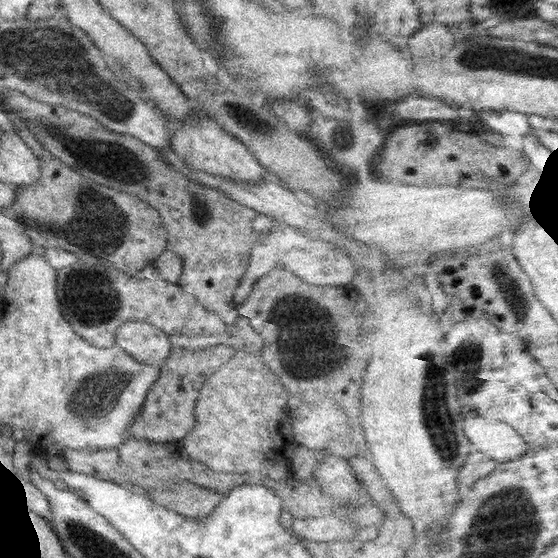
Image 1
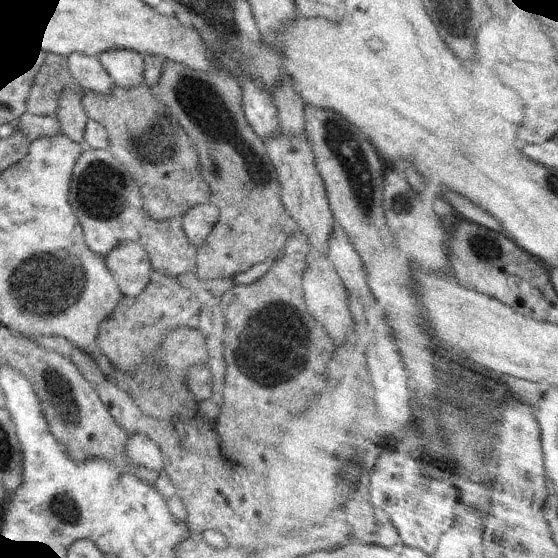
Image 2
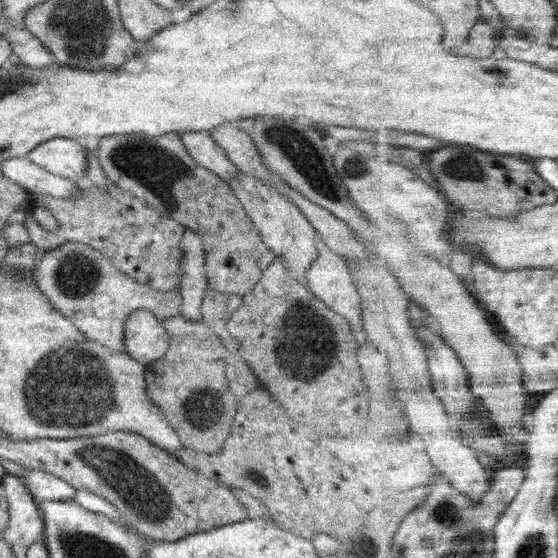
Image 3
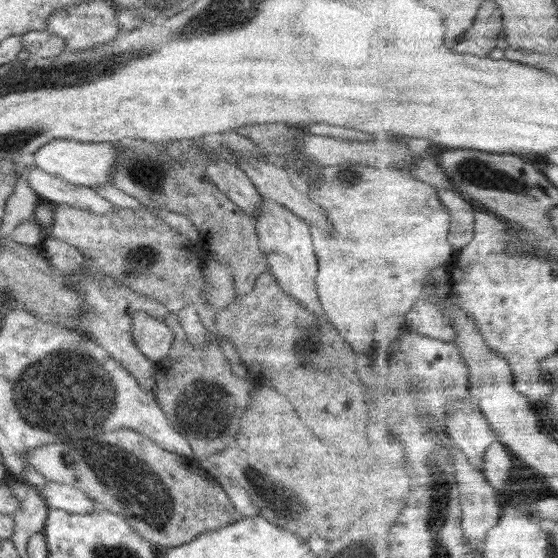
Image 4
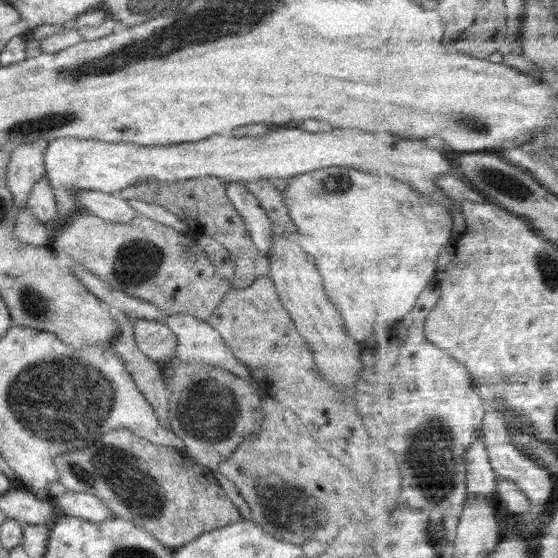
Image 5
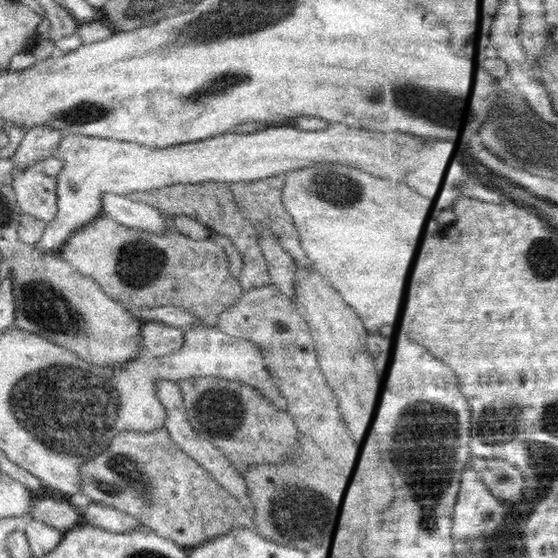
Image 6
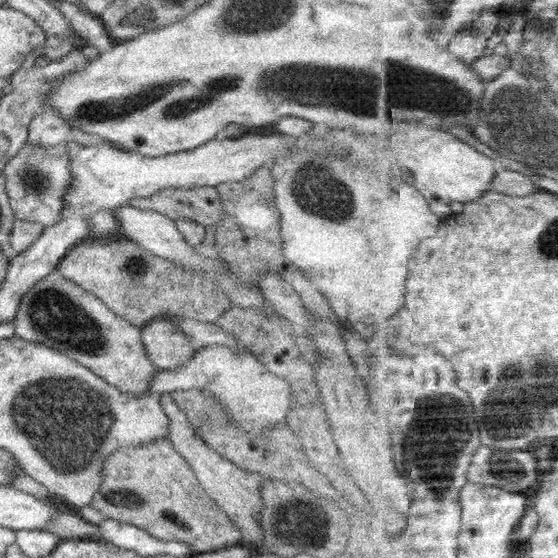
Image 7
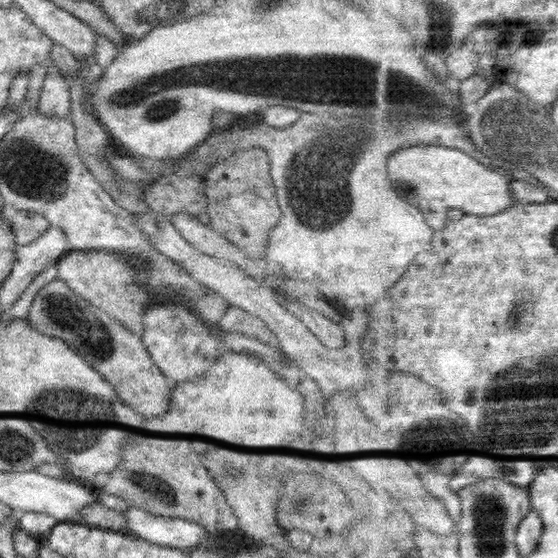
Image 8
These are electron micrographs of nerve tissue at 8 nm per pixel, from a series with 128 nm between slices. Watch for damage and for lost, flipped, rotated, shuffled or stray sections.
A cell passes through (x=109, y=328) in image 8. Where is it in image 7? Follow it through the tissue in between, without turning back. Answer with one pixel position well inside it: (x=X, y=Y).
(x=57, y=313)

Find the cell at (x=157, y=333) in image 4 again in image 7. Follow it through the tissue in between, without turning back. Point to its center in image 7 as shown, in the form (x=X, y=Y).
(x=165, y=345)

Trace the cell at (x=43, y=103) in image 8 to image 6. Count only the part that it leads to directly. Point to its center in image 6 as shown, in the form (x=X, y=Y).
(x=40, y=142)

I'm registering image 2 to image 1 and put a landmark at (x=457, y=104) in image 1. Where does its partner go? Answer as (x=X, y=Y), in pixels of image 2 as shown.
(x=526, y=228)

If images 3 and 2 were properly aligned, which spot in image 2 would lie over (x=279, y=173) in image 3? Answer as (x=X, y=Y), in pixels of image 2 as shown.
(x=323, y=183)

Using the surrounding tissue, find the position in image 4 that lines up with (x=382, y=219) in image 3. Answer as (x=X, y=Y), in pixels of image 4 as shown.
(x=382, y=219)

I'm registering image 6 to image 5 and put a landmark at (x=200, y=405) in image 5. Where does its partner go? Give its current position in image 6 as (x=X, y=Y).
(x=209, y=407)

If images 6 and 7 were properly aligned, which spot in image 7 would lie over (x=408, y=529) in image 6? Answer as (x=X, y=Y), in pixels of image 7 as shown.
(x=416, y=523)

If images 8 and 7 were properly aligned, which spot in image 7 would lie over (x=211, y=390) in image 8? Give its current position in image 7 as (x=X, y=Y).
(x=212, y=388)

